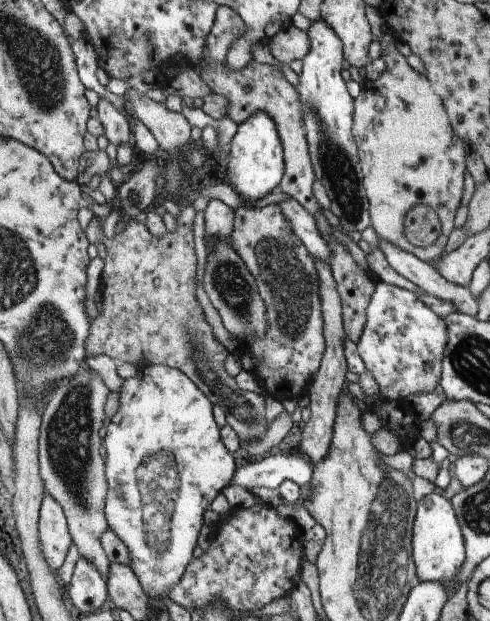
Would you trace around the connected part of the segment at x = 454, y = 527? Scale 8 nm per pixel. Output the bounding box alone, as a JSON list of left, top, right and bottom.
[410,494,467,597]

